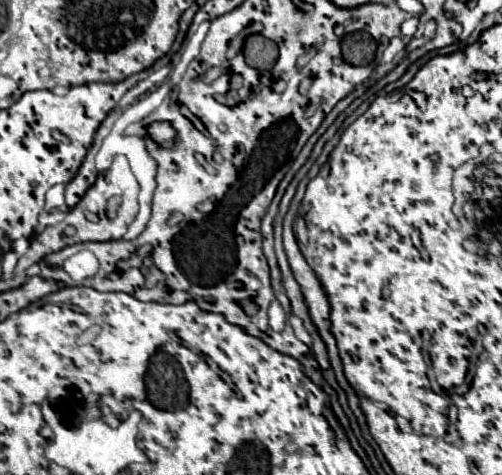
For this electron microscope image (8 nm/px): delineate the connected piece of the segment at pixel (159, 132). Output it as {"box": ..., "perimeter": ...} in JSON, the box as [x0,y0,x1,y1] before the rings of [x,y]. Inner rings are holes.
{"box":[146,121,176,145],"perimeter":[[[154,121],[146,125],[148,137],[152,137],[152,141],[156,141],[158,145],[172,145],[172,141],[176,141],[176,129],[172,129],[172,125],[168,125],[168,121]]]}

